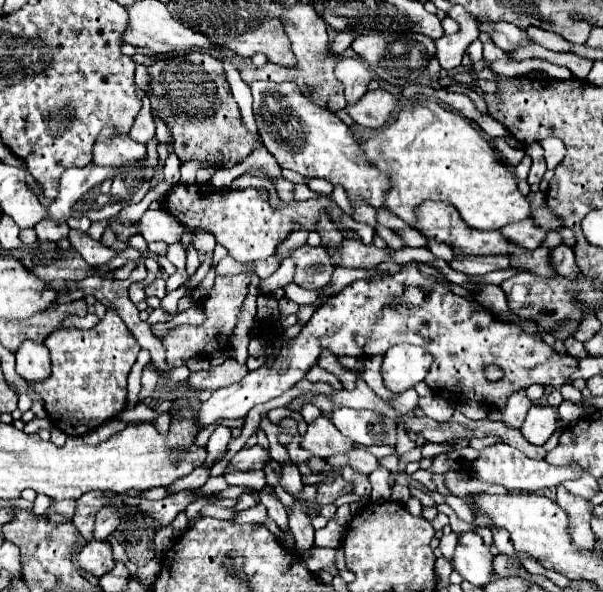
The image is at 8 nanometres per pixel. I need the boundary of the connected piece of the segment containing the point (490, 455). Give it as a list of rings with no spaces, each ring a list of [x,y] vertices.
[[[495,443],[495,445],[489,445],[489,447],[481,449],[481,457],[477,461],[473,461],[473,477],[481,479],[481,481],[487,481],[487,483],[503,485],[509,491],[519,489],[519,491],[529,491],[531,493],[531,491],[539,491],[539,489],[545,489],[545,487],[557,487],[563,481],[577,479],[579,475],[581,475],[581,467],[571,467],[571,465],[555,467],[555,465],[549,465],[547,461],[543,461],[543,459],[535,461],[535,459],[529,459],[519,449],[509,447],[505,443]]]

